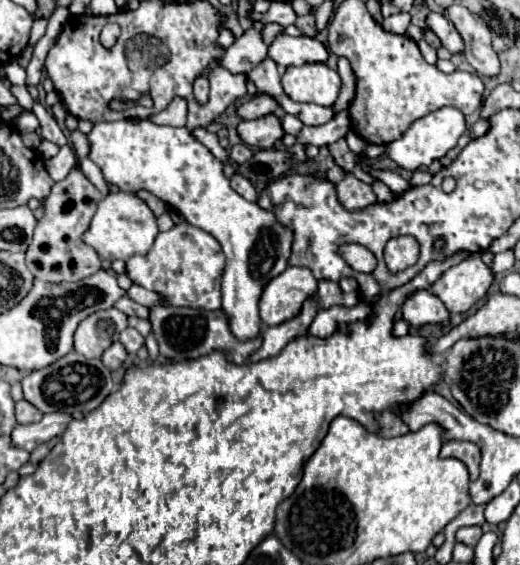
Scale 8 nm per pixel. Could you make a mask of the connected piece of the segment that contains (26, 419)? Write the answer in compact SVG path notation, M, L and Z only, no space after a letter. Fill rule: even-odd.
M20 400L20 402L16 402L16 420L18 420L18 424L40 422L42 412L38 408L34 408L32 404L28 404L26 400Z

